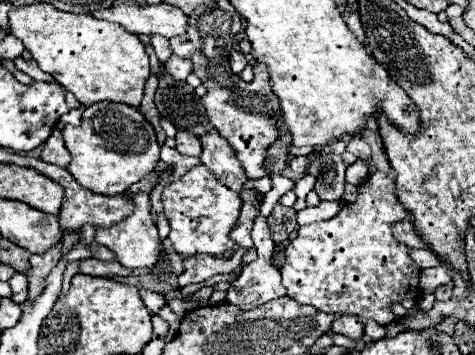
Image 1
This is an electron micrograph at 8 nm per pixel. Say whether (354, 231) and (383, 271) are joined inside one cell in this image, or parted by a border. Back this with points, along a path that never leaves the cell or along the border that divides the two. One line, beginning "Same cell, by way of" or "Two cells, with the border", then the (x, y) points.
Same cell, by way of (381, 270)

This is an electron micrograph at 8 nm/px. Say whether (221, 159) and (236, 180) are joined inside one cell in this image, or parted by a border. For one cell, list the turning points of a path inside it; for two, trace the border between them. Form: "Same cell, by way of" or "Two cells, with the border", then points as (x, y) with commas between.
Same cell, by way of (233, 168)

